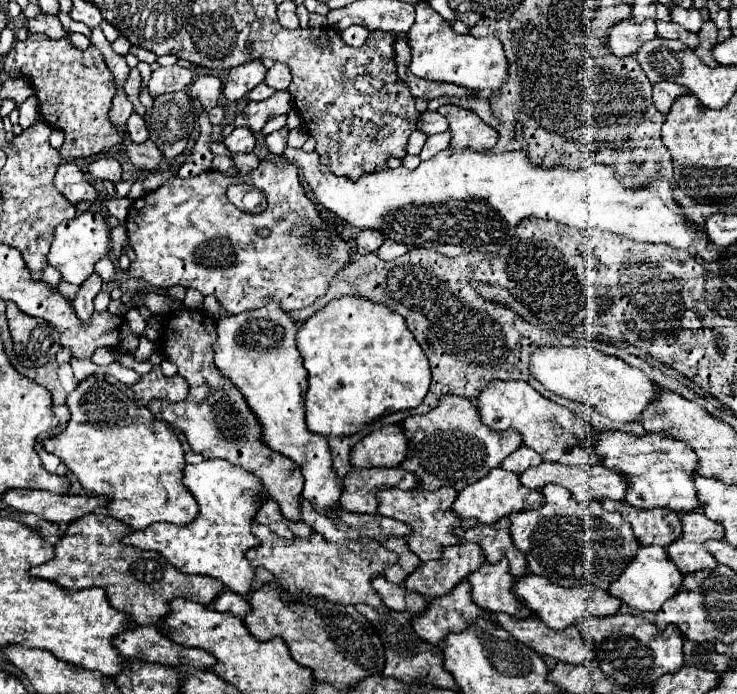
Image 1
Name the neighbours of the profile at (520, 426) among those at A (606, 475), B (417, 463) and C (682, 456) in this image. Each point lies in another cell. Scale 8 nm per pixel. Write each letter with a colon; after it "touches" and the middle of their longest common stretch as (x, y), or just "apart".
A: touches (571, 465)
B: touches (492, 428)
C: touches (594, 449)

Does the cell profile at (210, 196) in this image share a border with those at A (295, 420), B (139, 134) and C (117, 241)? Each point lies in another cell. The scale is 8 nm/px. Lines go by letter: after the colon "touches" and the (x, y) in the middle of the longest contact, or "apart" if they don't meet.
A: touches (260, 306)
B: apart
C: touches (126, 232)

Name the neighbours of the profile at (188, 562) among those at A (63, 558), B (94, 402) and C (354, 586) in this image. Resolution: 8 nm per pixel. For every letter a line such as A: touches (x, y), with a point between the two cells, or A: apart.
A: touches (168, 560)
B: touches (171, 522)
C: touches (251, 547)

